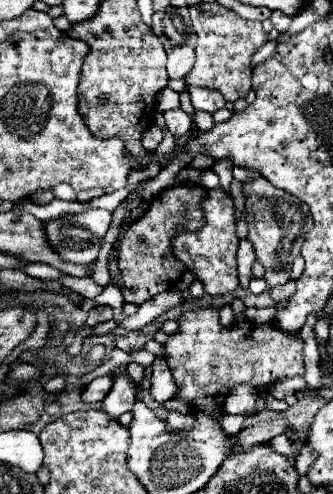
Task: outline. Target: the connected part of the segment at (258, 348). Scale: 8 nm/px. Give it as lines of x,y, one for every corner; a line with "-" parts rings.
216,308
186,312
178,322
180,332
172,334
164,344
170,354
168,366
180,384
176,398
198,410
220,414
228,390
236,384
246,382
250,386
268,386
304,374
302,340
296,334
282,332
274,324
258,324
256,328
256,324
246,320
242,326
222,330

